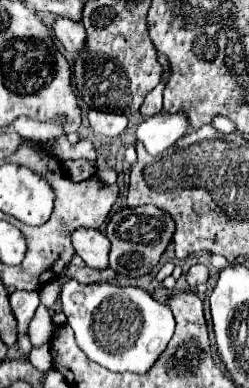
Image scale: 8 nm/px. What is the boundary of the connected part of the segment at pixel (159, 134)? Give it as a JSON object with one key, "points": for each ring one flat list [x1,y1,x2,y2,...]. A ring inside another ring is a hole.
{"points":[[156,114,138,124,136,138,144,144,148,154,164,154,178,138,188,132,188,122,184,114]]}

